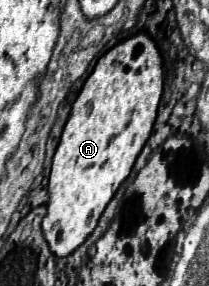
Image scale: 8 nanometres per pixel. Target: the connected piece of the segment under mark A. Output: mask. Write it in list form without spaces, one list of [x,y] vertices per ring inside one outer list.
[[[136,34],[120,42],[96,62],[72,106],[52,160],[50,200],[42,220],[42,232],[54,256],[66,258],[86,242],[104,208],[130,176],[138,154],[150,138],[162,84],[162,56],[146,34]]]

